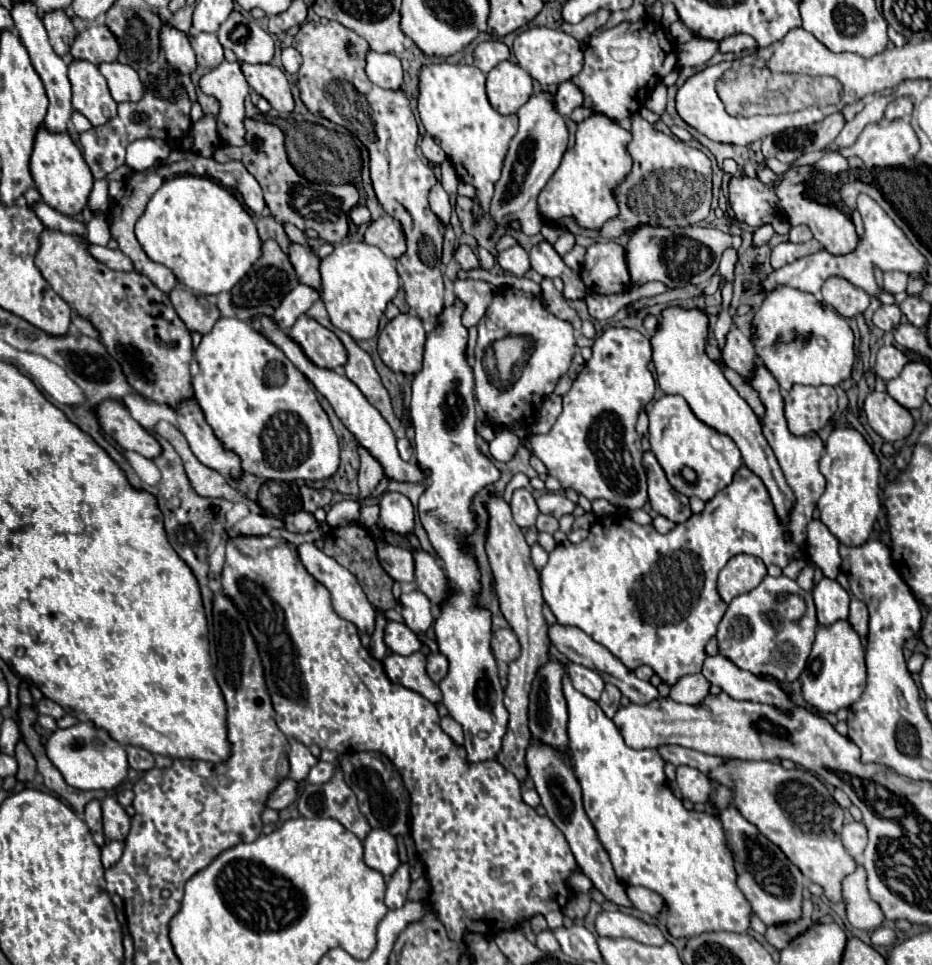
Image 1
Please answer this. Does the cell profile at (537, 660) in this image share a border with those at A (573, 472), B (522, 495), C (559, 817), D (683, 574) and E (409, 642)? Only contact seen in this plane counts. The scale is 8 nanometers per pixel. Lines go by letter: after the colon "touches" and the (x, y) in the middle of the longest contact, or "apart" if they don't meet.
A: apart
B: touches (512, 518)
C: touches (525, 760)
D: touches (540, 587)
E: apart

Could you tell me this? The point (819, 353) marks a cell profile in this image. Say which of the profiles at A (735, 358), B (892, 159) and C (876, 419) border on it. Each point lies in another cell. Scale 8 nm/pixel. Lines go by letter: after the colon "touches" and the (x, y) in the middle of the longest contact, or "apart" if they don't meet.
A: touches (753, 348)
B: apart
C: apart

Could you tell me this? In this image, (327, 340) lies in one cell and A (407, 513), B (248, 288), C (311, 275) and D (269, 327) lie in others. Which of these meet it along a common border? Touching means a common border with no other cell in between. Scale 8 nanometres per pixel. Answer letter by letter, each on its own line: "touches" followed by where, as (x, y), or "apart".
A: apart
B: apart
C: apart
D: touches (306, 356)

